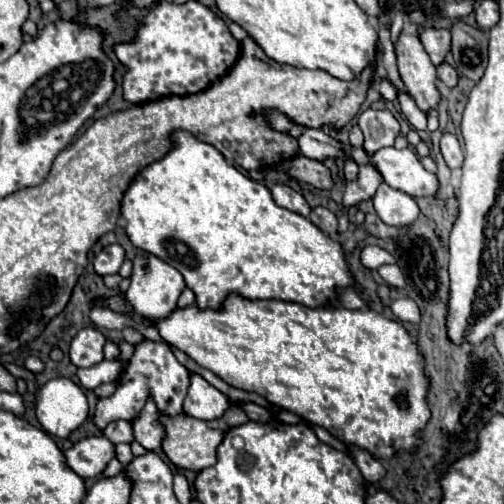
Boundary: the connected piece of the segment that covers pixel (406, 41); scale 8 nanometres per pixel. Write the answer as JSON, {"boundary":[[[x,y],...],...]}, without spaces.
{"boundary":[[[400,34],[398,46],[396,46],[396,58],[398,58],[398,70],[404,80],[404,86],[416,106],[426,114],[432,108],[438,108],[442,102],[440,90],[438,90],[438,76],[436,68],[430,62],[422,42],[418,36]]]}

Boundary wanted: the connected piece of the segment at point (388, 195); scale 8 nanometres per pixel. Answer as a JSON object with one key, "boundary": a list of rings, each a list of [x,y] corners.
{"boundary":[[[380,184],[372,202],[374,202],[376,214],[388,226],[410,226],[420,214],[420,208],[412,196],[408,196],[406,192],[394,190],[388,184]]]}

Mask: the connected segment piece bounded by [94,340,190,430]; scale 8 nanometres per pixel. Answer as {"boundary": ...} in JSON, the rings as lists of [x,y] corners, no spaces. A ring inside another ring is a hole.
{"boundary":[[[144,340],[136,346],[136,352],[130,358],[128,368],[124,370],[124,374],[118,380],[118,388],[116,388],[114,396],[98,400],[94,422],[96,422],[98,428],[104,430],[104,426],[108,422],[134,420],[138,416],[138,412],[144,408],[148,394],[154,396],[156,406],[162,408],[162,412],[170,412],[174,416],[174,412],[182,412],[182,402],[186,398],[188,386],[190,386],[188,370],[176,360],[176,356],[170,352],[168,344]]]}

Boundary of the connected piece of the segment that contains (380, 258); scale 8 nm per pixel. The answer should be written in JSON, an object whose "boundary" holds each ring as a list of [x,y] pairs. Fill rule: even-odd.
{"boundary":[[[366,246],[362,250],[362,264],[366,268],[370,268],[370,270],[376,270],[382,264],[394,264],[394,262],[396,262],[396,258],[390,252],[386,252],[386,250],[378,248],[378,246]]]}

